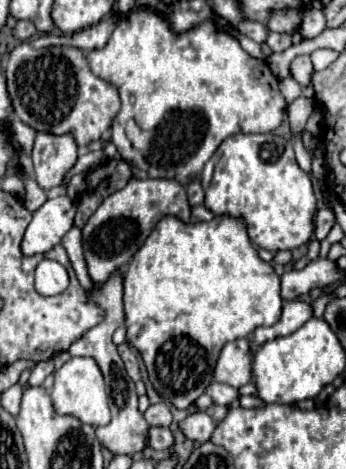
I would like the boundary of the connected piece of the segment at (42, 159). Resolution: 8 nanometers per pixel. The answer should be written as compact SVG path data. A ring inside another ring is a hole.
M38 132L32 150L32 168L40 188L50 190L62 184L64 174L76 164L78 146L72 136Z

